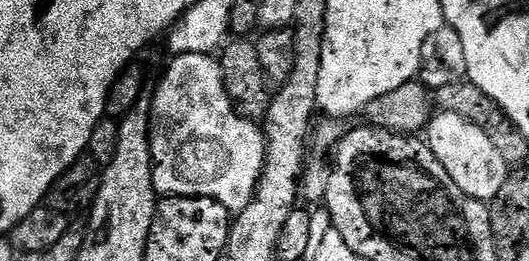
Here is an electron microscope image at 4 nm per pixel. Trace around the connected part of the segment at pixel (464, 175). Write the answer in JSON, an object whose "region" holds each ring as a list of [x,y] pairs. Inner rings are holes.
{"region":[[[441,111],[434,114],[427,126],[427,142],[430,149],[435,153],[439,165],[451,173],[451,181],[467,193],[467,197],[475,197],[482,201],[493,201],[503,183],[511,174],[510,164],[506,163],[503,153],[495,149],[491,137],[479,125],[459,117],[455,113]]]}

